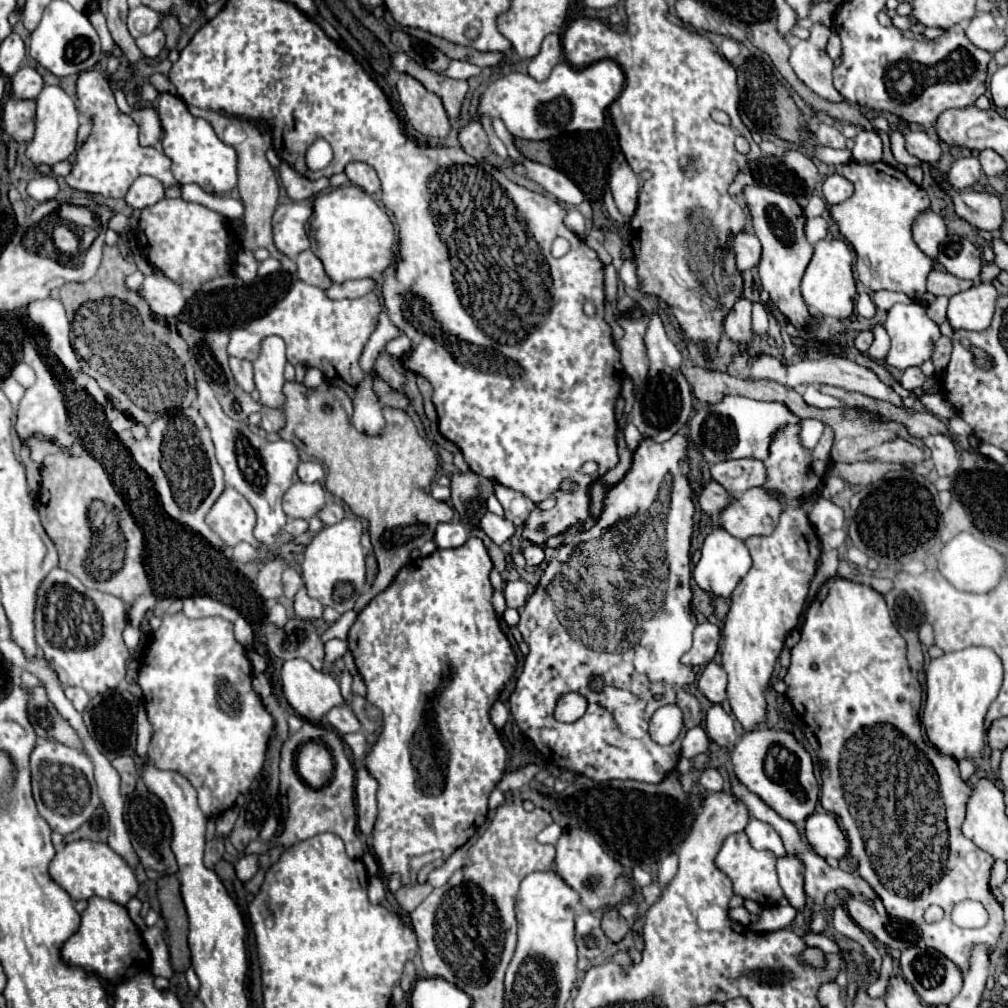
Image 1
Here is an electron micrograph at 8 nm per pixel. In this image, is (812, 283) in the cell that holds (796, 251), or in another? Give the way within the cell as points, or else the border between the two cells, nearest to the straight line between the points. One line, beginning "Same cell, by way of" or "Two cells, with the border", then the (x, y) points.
Two cells, with the border (814, 246), (814, 255), (809, 265), (807, 265), (800, 284), (802, 298), (807, 304), (811, 317), (822, 315), (841, 321)

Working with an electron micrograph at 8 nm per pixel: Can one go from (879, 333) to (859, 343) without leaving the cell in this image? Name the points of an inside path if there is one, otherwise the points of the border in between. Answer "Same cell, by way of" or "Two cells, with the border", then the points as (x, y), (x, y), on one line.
Two cells, with the border (866, 354), (868, 348), (870, 347), (870, 344), (873, 342), (874, 339), (872, 331)

